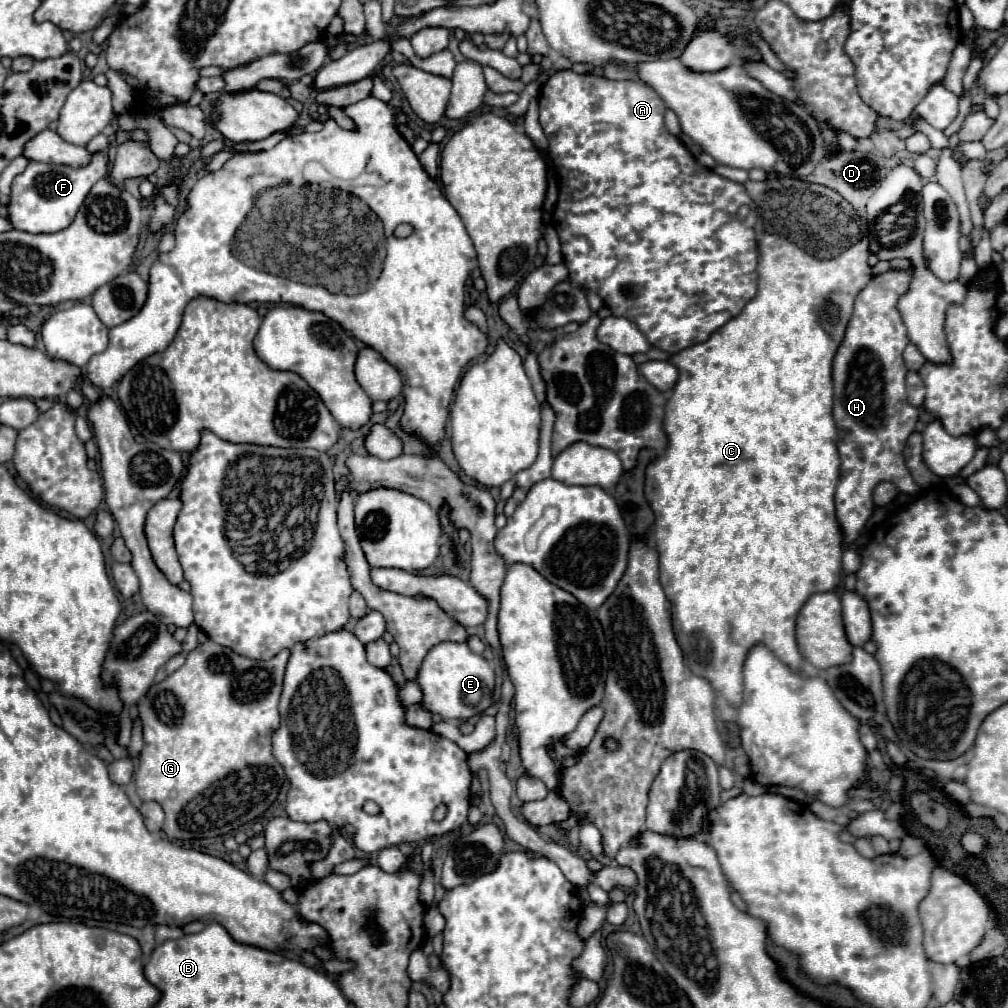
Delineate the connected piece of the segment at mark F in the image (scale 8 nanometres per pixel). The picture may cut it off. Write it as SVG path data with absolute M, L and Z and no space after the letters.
M95 153L87 167L75 169L65 165L47 165L31 161L27 169L15 177L11 187L9 201L9 221L15 229L27 233L55 233L71 225L83 199L91 187L107 175L107 157L105 153Z

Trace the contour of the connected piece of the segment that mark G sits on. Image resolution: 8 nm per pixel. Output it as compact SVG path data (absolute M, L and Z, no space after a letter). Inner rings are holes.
M207 641L207 649L203 645L199 645L197 649L189 651L185 665L181 669L177 669L175 673L171 673L165 681L153 685L147 691L147 695L141 699L141 703L139 703L139 717L143 719L145 747L143 747L141 755L139 755L139 765L137 765L137 771L135 771L135 789L137 789L137 795L143 801L157 801L163 807L163 811L165 811L163 831L165 831L165 835L169 839L217 837L217 835L225 835L225 833L237 831L241 825L257 819L277 799L277 793L279 793L279 789L281 789L281 785L285 781L285 773L283 773L283 767L273 759L271 739L267 739L267 737L271 737L277 731L277 727L279 727L277 705L279 705L279 697L281 697L283 673L285 673L289 655L291 655L289 649L285 649L279 655L275 655L273 659L269 659L269 661L257 661L257 659L249 659L249 657L237 655L235 651L231 651L231 649L223 647L223 645L217 645L213 641Z

